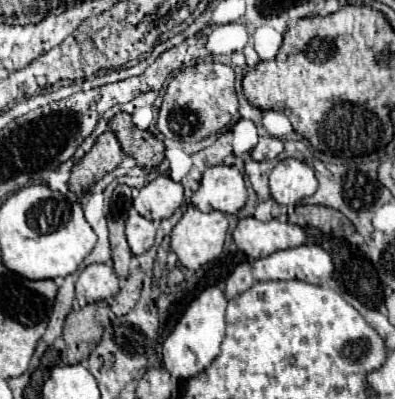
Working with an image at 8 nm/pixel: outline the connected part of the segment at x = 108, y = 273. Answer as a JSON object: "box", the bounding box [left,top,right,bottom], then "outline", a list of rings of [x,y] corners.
{"box":[76,264,118,306],"outline":[[[108,264],[86,266],[76,282],[76,300],[80,306],[106,300],[118,292],[118,276]]]}

